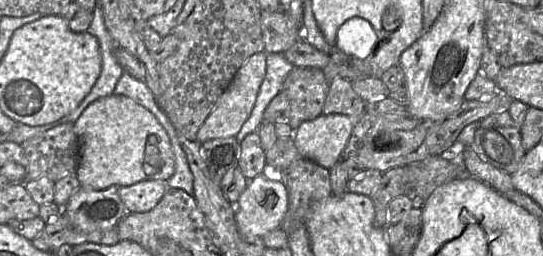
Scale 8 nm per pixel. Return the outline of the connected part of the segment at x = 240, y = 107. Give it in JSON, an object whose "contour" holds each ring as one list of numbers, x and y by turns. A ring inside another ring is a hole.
{"contour":[[259,52,239,68,228,88,219,98,216,106,199,128,196,141,200,144,219,138,236,137,244,122,249,118,266,74,266,52]]}

